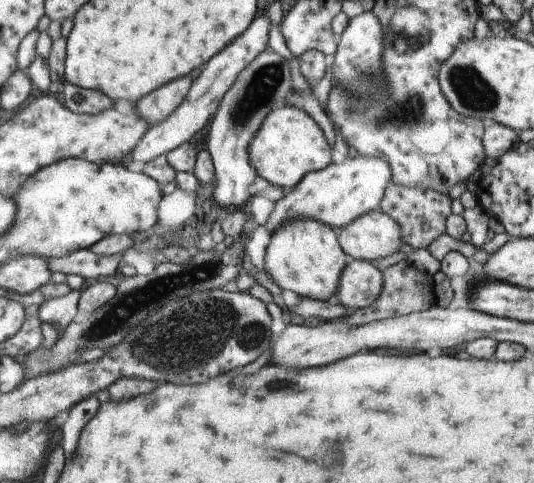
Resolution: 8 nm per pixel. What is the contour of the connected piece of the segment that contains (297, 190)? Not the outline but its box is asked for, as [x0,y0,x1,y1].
[264,152,391,236]

